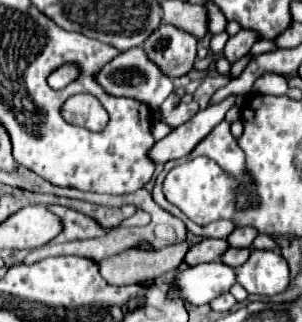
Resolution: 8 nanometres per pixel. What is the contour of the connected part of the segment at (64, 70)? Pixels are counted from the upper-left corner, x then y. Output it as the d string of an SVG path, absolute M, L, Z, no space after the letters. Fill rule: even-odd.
M68 63L58 67L50 77L48 77L48 85L52 89L64 89L66 85L70 85L70 81L76 81L80 77L80 67L76 63Z

